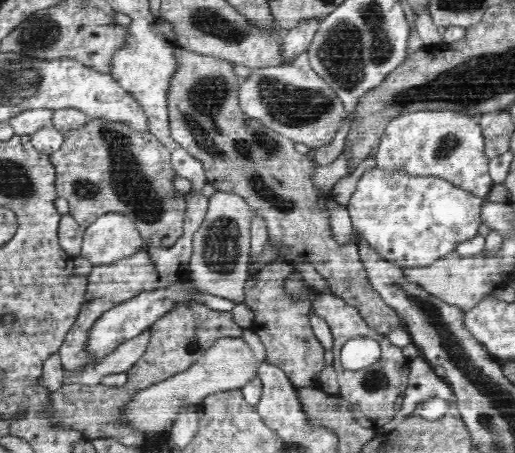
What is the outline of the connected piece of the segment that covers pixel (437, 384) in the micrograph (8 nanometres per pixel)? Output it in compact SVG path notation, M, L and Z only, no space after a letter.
M422 356L409 362L409 386L405 392L402 406L397 416L381 429L377 429L378 434L388 434L396 431L402 422L415 415L416 408L420 402L432 397L440 397L452 401L455 406L455 394L447 382L436 376L435 369Z

